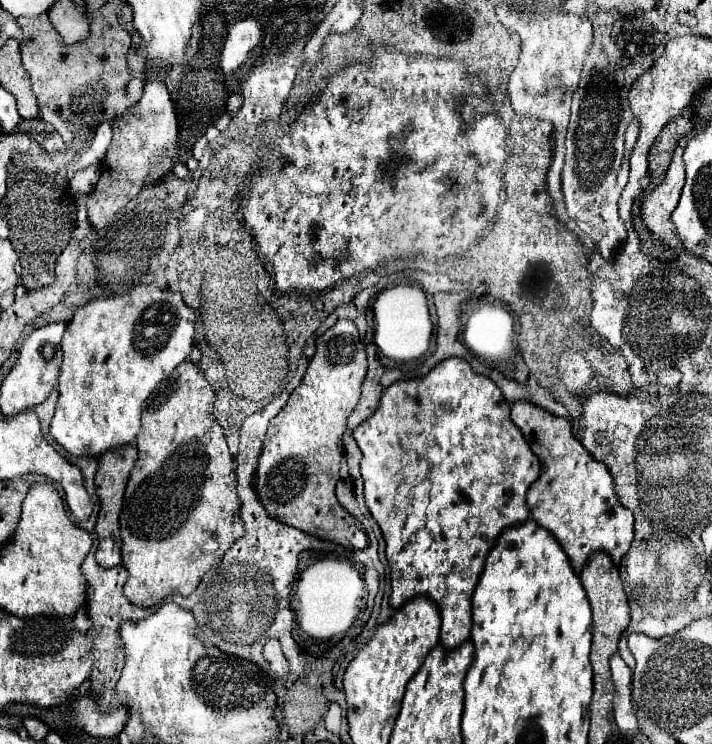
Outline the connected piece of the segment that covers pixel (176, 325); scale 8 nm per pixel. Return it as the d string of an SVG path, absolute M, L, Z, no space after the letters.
M153 284L137 286L123 296L93 298L77 308L61 342L63 364L59 376L59 400L51 420L51 436L75 456L99 456L113 446L135 442L141 426L141 404L163 378L189 358L193 334L193 308L183 302L181 294Z

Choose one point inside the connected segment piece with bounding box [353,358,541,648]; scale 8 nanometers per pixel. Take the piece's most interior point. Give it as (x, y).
(445, 470)

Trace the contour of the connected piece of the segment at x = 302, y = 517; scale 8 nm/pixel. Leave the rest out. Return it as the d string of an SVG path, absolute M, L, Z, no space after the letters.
M339 320L317 338L317 352L301 384L293 390L273 422L269 422L255 472L255 490L271 518L351 550L367 548L369 540L361 522L339 504L335 486L343 458L341 436L347 426L347 416L361 396L365 372L367 356L357 326L349 320Z

